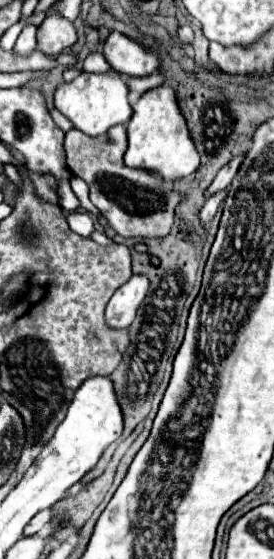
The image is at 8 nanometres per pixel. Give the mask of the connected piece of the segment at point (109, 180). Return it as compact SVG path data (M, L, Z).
M126 125L112 127L106 135L100 135L98 139L90 139L78 129L72 129L66 133L64 149L66 149L66 165L72 175L84 179L90 187L90 201L98 207L100 215L108 219L108 223L118 231L122 237L166 237L174 225L174 213L176 207L186 199L178 191L164 191L164 179L160 175L154 175L152 171L142 171L142 169L132 169L126 167L124 163L124 153L126 153Z

